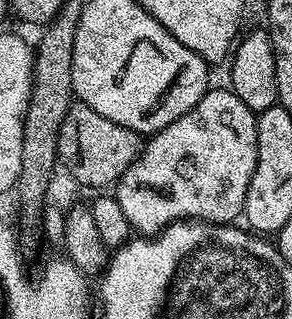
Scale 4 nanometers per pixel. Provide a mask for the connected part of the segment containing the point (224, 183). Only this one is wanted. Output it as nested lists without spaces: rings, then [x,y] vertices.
[[[229,88],[223,90],[208,89],[205,96],[201,96],[201,100],[197,100],[197,104],[189,112],[185,112],[185,116],[181,116],[177,120],[173,120],[173,124],[169,124],[165,128],[161,128],[158,132],[150,135],[142,143],[139,155],[132,162],[129,169],[124,172],[119,181],[113,187],[113,197],[117,200],[117,204],[121,208],[121,212],[125,212],[125,220],[129,220],[132,231],[138,232],[143,236],[154,236],[160,230],[164,230],[166,226],[173,222],[182,222],[184,220],[198,220],[200,222],[217,222],[220,224],[231,224],[242,215],[243,205],[245,204],[245,196],[249,192],[249,180],[253,180],[253,172],[257,164],[257,124],[255,123],[257,114],[245,104],[241,104],[241,100]]]

